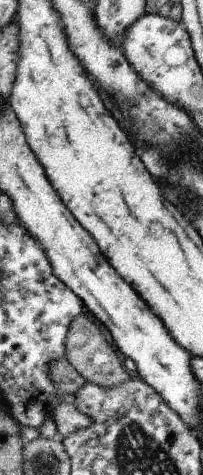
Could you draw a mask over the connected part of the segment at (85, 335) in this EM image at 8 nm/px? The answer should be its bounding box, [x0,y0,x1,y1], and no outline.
[67,314,134,388]

